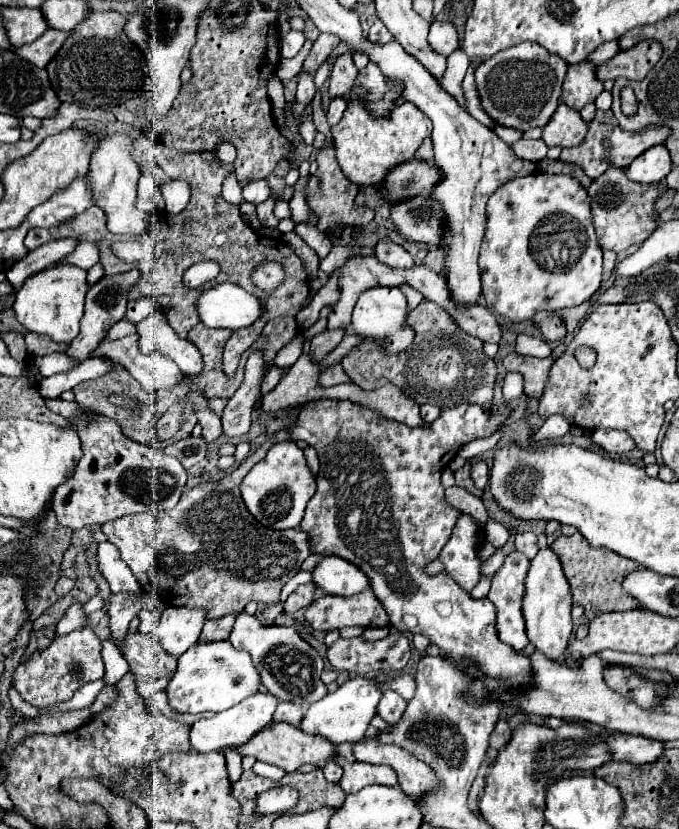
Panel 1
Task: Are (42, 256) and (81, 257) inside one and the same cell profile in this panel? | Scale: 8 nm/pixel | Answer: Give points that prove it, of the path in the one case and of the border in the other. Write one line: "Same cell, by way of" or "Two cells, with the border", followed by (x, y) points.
Two cells, with the border (57, 263), (70, 253), (73, 253), (80, 242)

